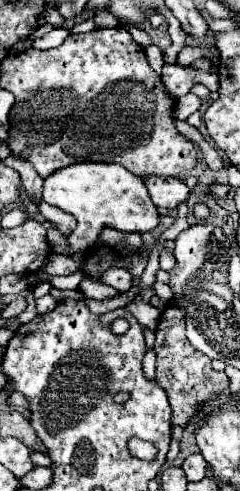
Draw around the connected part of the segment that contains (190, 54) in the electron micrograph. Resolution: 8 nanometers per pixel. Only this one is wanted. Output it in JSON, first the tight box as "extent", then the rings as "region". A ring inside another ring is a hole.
{"extent":[177,46,219,65],"region":[[[185,46],[183,47],[183,51],[181,51],[181,57],[177,57],[177,63],[179,65],[191,65],[191,63],[195,63],[197,59],[203,59],[203,55],[213,55],[215,53],[215,57],[219,57],[219,51],[217,51],[217,47],[213,46],[209,47],[191,47]]]}

